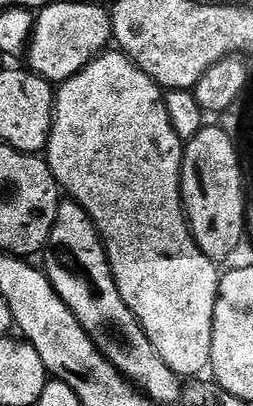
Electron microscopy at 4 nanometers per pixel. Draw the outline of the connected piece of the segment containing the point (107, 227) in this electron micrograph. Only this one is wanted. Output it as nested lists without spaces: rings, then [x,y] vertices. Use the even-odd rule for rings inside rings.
[[[107,50],[94,57],[82,71],[76,73],[70,80],[61,81],[54,97],[54,122],[50,126],[50,136],[46,139],[44,159],[52,170],[54,181],[59,189],[75,204],[92,218],[102,245],[106,248],[106,261],[110,264],[110,273],[114,276],[116,286],[120,290],[120,298],[132,310],[132,314],[140,322],[144,334],[152,342],[152,346],[160,354],[165,364],[177,372],[179,377],[194,376],[197,372],[206,372],[210,362],[210,347],[212,346],[212,326],[214,325],[214,307],[218,301],[218,281],[220,268],[215,261],[208,259],[198,248],[194,235],[190,233],[190,225],[186,222],[186,209],[182,206],[182,149],[184,142],[173,130],[169,121],[168,110],[164,102],[163,89],[148,74],[144,74],[128,59],[121,50]]]

